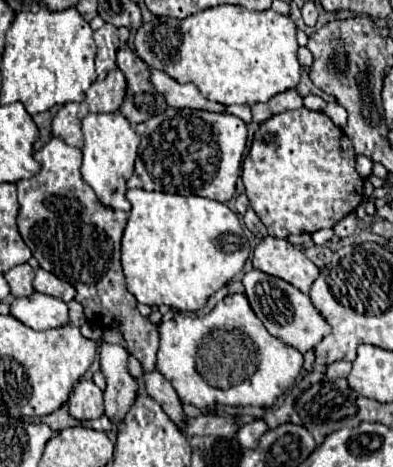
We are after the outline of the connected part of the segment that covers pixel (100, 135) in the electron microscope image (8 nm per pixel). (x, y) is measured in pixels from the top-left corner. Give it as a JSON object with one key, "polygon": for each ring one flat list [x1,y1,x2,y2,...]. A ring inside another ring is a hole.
{"polygon":[[120,112,88,114,82,120,82,132,84,132,82,178,92,186,92,190,96,192,98,200,104,206,130,212,130,202,126,200,126,182,134,170,140,136,134,132,134,128]]}

